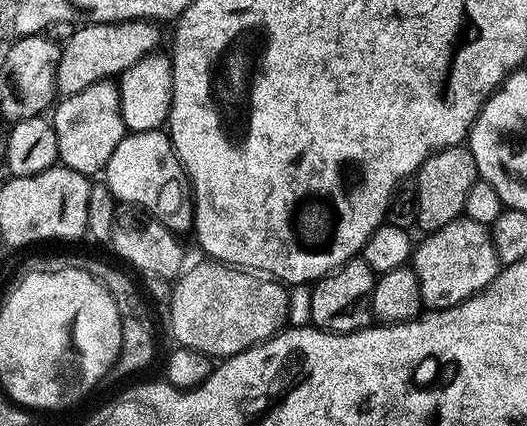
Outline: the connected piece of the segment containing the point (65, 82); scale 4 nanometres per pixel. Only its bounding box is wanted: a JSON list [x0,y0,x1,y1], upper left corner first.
[56,18,160,96]

